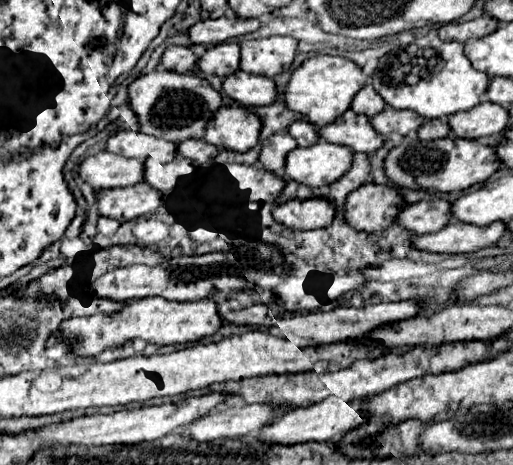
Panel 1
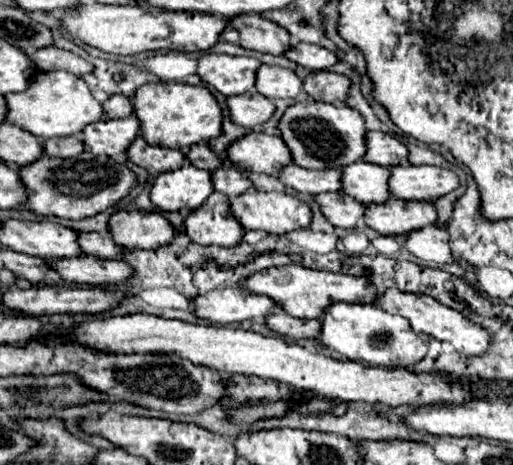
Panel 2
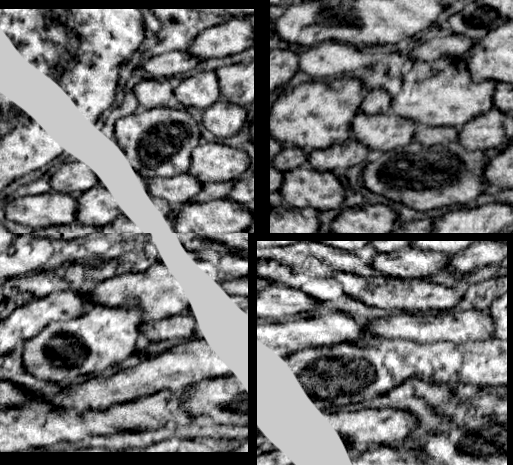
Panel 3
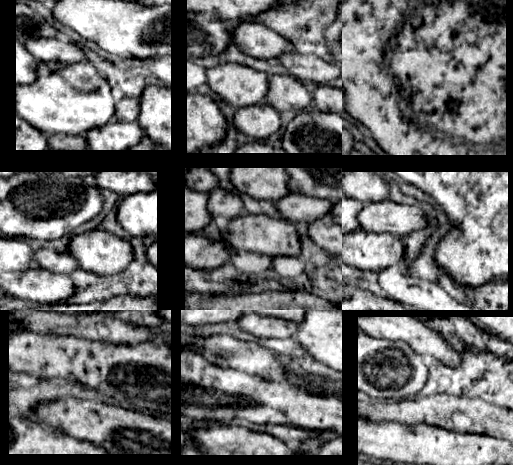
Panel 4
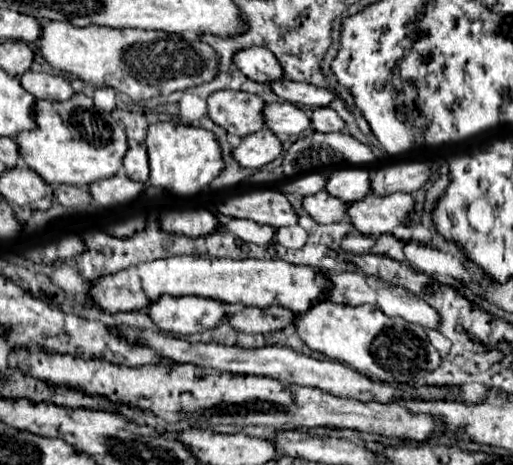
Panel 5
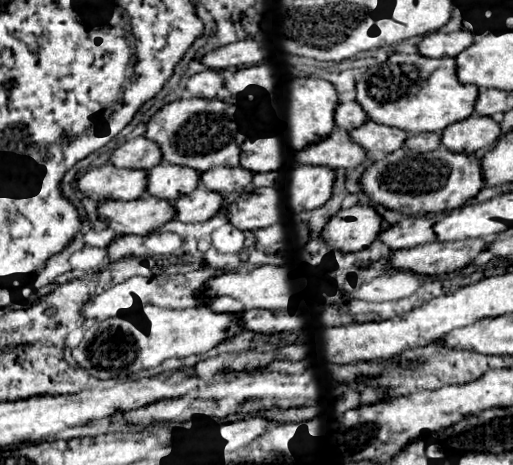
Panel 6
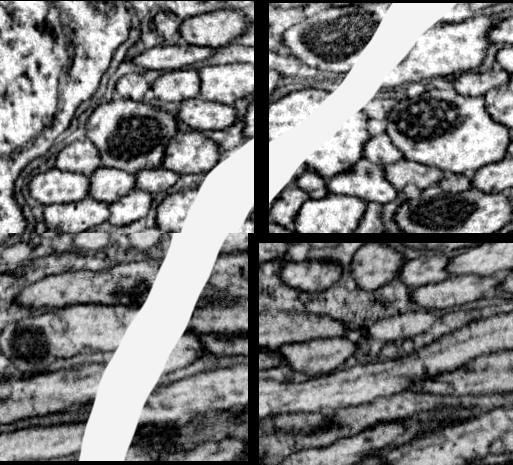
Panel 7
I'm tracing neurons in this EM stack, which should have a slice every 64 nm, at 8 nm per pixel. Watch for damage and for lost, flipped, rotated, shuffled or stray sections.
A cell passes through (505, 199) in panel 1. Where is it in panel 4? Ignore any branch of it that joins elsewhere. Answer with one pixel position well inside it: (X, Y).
(0, 254)

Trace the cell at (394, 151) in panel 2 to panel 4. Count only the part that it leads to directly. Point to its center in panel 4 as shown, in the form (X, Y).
(365, 187)

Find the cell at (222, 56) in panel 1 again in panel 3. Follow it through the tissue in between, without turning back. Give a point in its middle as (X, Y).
(202, 90)

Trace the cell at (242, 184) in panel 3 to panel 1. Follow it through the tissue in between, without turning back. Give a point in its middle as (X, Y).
(273, 158)

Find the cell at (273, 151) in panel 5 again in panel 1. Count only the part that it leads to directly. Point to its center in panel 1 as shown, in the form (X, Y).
(247, 90)

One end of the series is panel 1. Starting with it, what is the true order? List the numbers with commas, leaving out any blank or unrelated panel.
1, 7, 6, 5, 4, 3, 2

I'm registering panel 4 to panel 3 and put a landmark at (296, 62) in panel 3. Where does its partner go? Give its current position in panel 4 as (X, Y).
(215, 76)

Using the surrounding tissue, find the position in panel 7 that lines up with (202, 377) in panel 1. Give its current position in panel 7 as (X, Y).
(196, 407)

